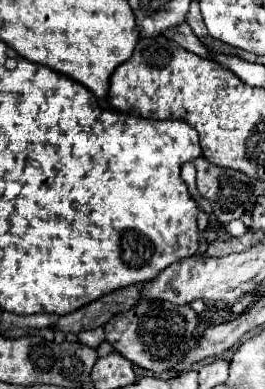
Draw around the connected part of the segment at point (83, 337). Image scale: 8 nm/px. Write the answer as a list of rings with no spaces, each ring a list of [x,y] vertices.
[[[103,327],[89,329],[89,331],[81,331],[77,337],[79,337],[81,343],[85,343],[85,345],[89,345],[89,347],[93,347],[93,349],[105,339],[105,337],[103,337]]]

